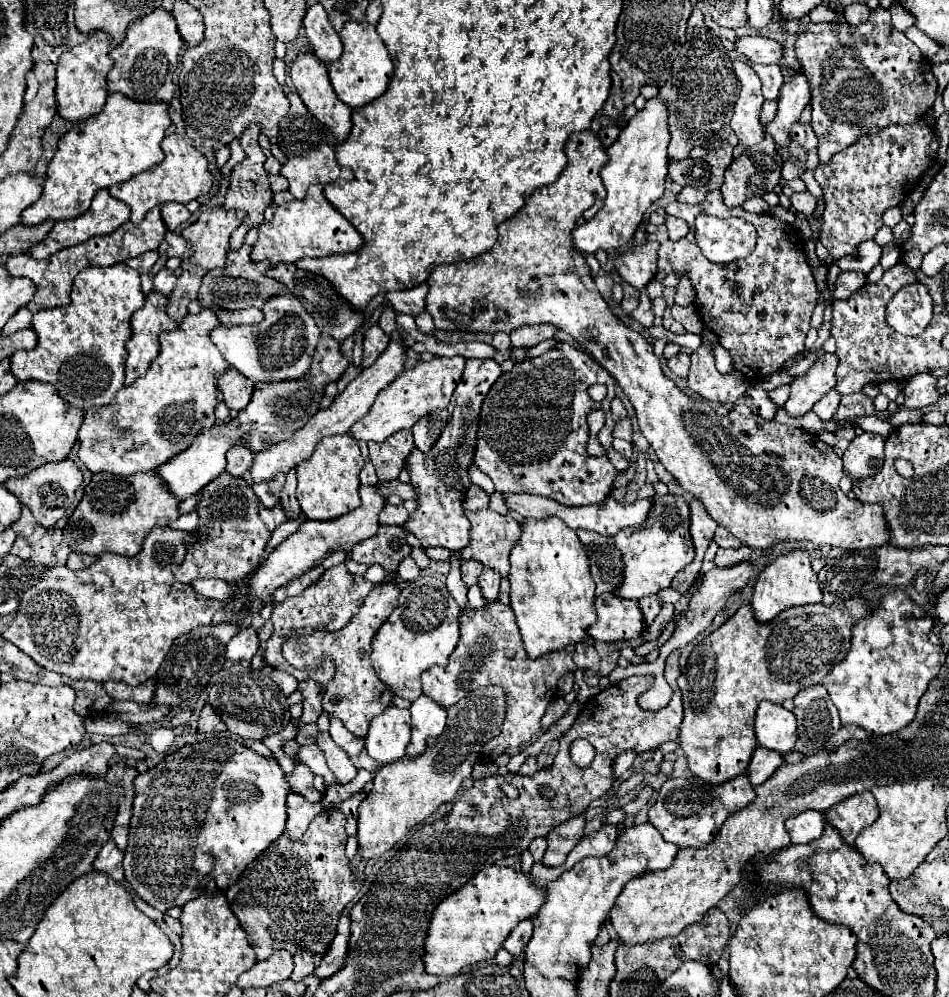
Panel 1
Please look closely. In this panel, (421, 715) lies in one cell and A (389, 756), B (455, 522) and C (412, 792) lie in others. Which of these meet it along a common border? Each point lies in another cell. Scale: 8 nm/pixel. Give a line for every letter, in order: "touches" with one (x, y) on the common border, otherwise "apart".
A: touches (410, 731)
B: apart
C: touches (445, 724)

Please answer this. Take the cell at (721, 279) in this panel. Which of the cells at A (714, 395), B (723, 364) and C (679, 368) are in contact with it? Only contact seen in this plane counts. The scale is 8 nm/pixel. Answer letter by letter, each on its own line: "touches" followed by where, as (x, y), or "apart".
A: touches (741, 373)
B: touches (728, 351)
C: apart

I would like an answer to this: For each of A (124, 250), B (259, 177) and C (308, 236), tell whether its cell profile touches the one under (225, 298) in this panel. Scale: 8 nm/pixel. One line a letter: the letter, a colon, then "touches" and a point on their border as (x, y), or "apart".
A: apart
B: touches (237, 249)
C: touches (258, 261)

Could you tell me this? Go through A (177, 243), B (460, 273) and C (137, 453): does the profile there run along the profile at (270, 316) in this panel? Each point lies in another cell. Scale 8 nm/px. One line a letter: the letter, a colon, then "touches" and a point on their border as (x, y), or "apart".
A: apart
B: apart
C: touches (218, 348)

